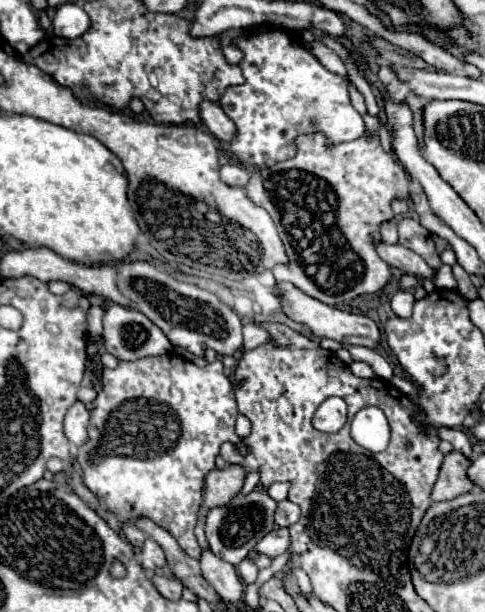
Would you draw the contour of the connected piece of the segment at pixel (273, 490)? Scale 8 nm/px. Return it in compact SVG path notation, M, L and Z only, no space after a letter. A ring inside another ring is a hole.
M274 483L267 489L267 493L277 502L285 500L287 497L288 489L290 487L289 483Z

